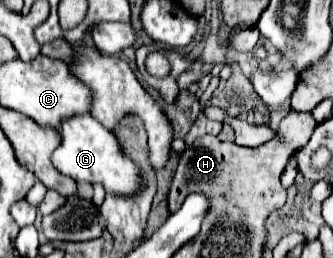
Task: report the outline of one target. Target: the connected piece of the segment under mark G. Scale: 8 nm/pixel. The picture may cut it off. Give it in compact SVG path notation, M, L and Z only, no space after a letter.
M76 114L64 118L60 124L60 136L62 144L54 150L52 162L62 174L90 184L100 182L110 194L134 194L140 188L140 168L122 154L114 134L106 126L100 126L94 116Z

